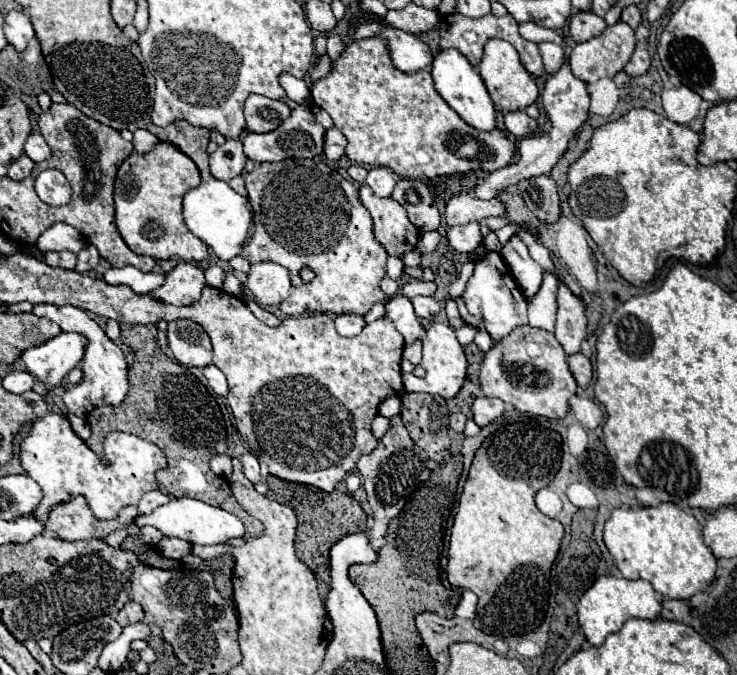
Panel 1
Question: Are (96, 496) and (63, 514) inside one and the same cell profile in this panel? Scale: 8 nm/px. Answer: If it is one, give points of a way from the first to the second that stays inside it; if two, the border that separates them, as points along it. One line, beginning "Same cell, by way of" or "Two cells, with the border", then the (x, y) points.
Two cells, with the border (43, 521), (55, 506), (70, 502), (79, 496), (86, 498), (90, 511), (100, 521), (116, 519), (122, 507), (137, 506)

